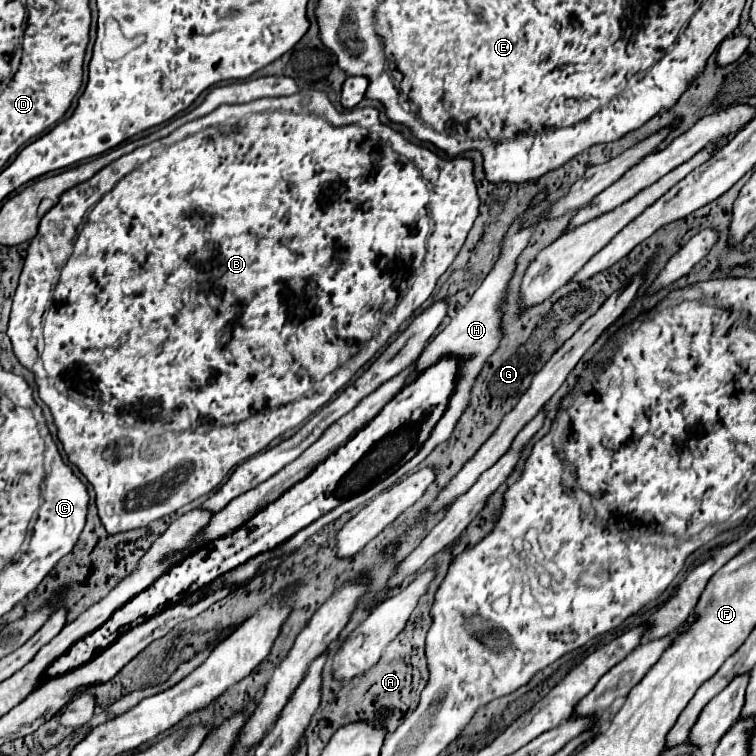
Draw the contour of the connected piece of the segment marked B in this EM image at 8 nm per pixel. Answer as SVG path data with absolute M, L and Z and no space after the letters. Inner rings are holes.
M309 89L289 97L255 99L253 103L245 103L245 105L221 105L213 113L181 125L171 135L153 143L141 145L133 153L123 155L121 159L109 163L107 167L97 171L97 175L93 175L89 181L79 183L73 189L67 189L59 197L57 205L53 205L43 215L39 233L29 243L25 267L19 279L17 293L13 297L7 335L13 343L13 353L19 359L19 363L29 371L33 371L35 375L39 399L51 409L53 421L57 425L57 437L63 443L63 449L69 461L77 465L77 469L93 485L97 495L99 517L107 527L107 533L121 533L137 527L147 527L149 523L181 509L183 505L195 501L197 497L211 493L217 485L223 483L223 479L229 475L233 467L253 457L255 453L263 451L275 437L301 425L309 415L319 411L399 331L401 323L407 321L413 315L413 311L427 301L427 297L436 288L438 279L453 263L459 249L463 247L467 233L471 231L473 221L477 219L479 205L481 201L477 195L471 159L461 155L453 159L447 159L447 157L443 159L423 145L405 141L405 137L399 131L391 129L389 125L383 125L379 121L379 111L375 107L355 107L349 111L337 111L325 93L309 91ZM432 188L437 195L433 203L433 217L430 212ZM311 199L315 199L313 209L311 209L311 203L307 203ZM57 271L61 271L59 281L57 281ZM237 287L245 289L247 301L225 305L227 291Z

